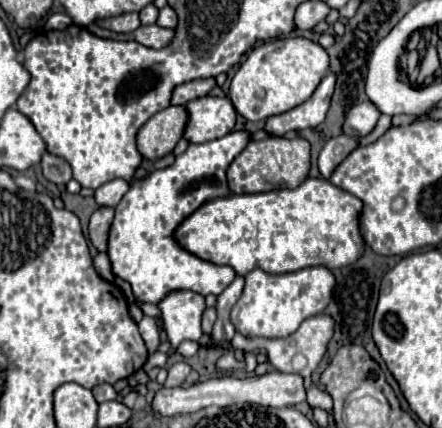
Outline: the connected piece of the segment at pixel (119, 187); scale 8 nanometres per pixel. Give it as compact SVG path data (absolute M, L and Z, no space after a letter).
M109 180L109 182L105 182L105 184L101 184L97 190L95 190L95 200L97 200L97 204L99 206L111 206L111 208L115 208L119 202L121 202L121 198L125 196L125 192L129 190L129 182L125 182L125 180Z

